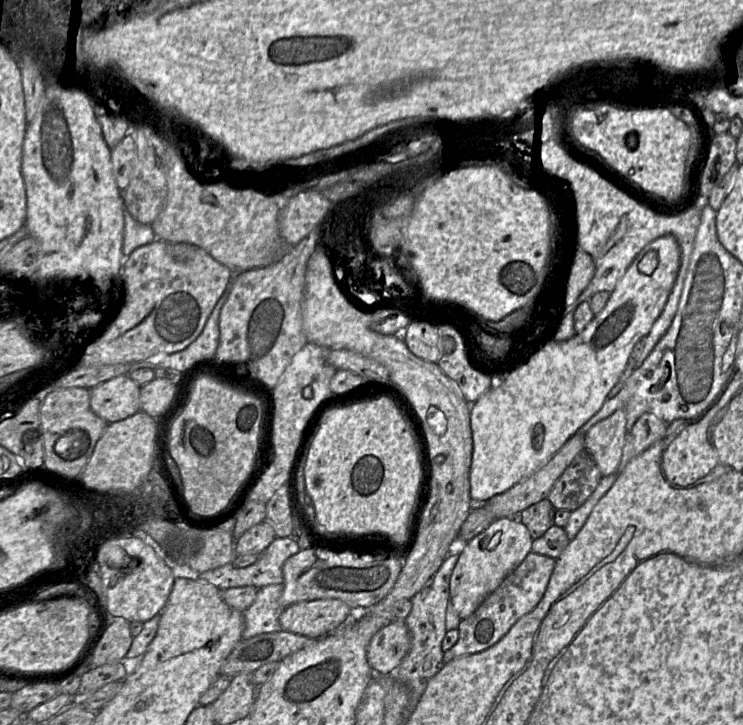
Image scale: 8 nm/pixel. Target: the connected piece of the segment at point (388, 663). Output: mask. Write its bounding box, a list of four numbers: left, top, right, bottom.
[367,621,410,676]

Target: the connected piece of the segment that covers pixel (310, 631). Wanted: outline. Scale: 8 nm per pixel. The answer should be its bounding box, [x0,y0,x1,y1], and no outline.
[279,599,352,639]

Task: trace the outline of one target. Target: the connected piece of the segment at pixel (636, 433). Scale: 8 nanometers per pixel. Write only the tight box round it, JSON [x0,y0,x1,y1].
[614,413,668,475]

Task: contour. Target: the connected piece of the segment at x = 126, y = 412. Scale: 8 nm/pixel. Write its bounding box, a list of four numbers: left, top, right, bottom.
[90,375,140,423]

